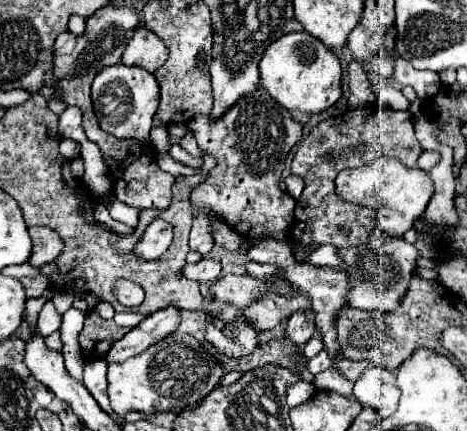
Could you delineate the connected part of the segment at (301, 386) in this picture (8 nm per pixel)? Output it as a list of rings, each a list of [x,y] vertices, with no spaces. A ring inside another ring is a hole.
[[[296,382],[294,386],[290,386],[290,390],[288,390],[288,406],[290,408],[294,408],[294,406],[298,406],[298,404],[304,404],[306,400],[310,400],[312,398],[312,394],[314,394],[314,386],[312,384],[308,384],[308,382]]]

